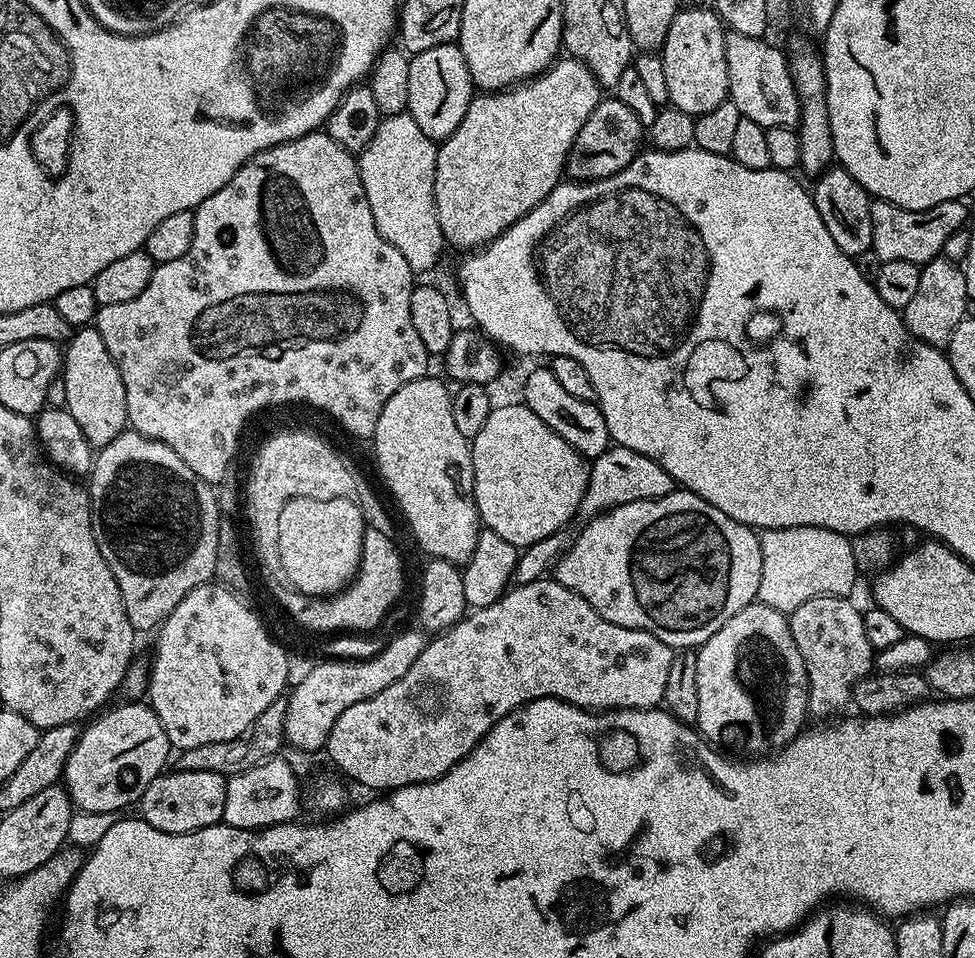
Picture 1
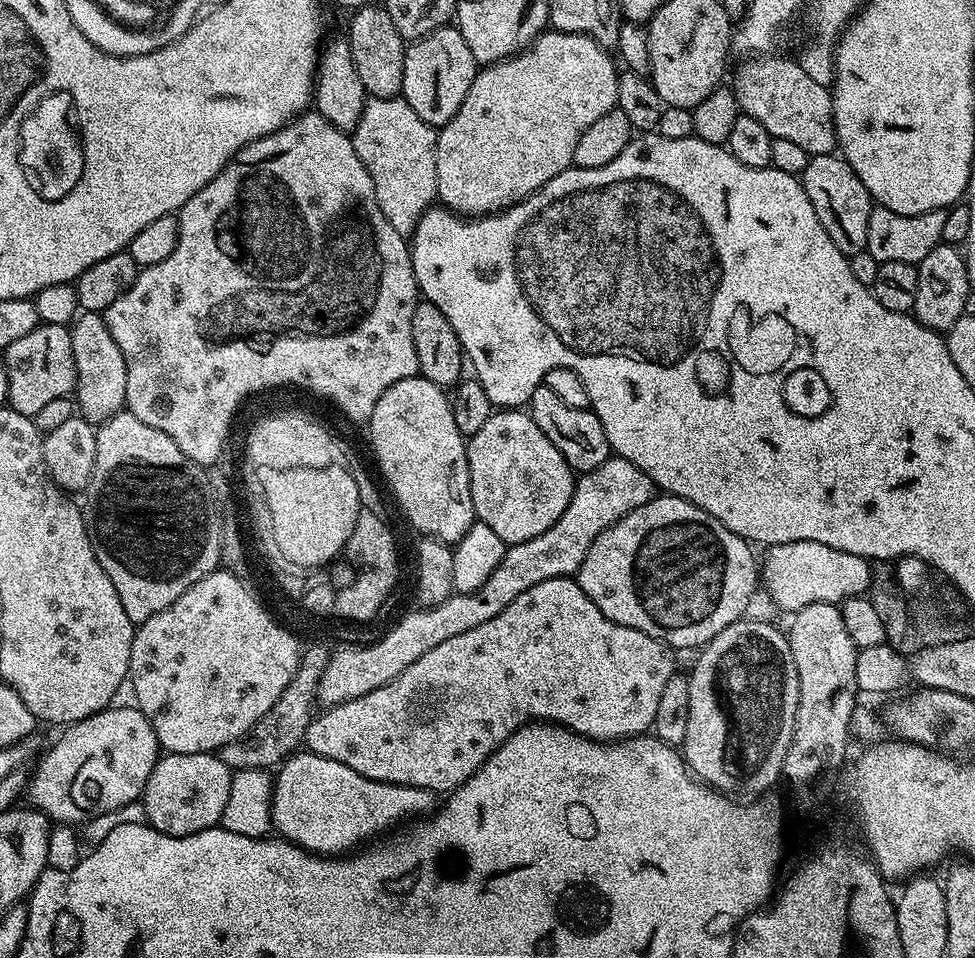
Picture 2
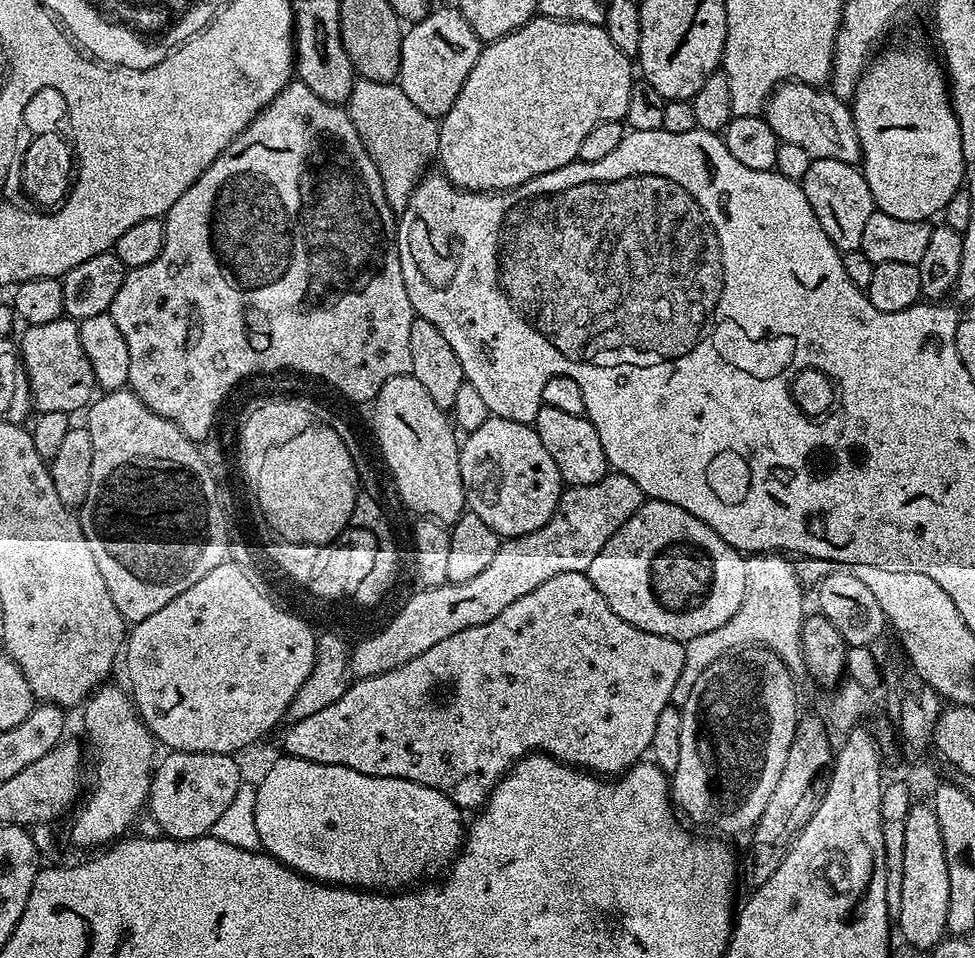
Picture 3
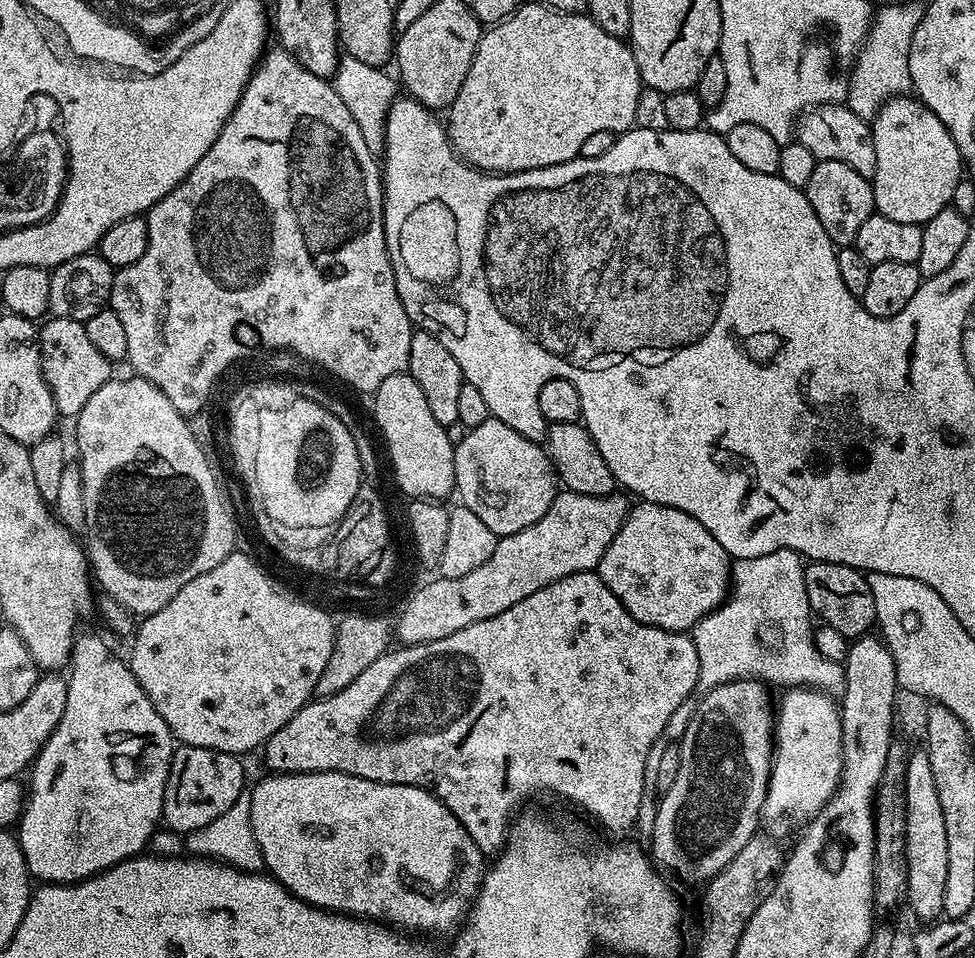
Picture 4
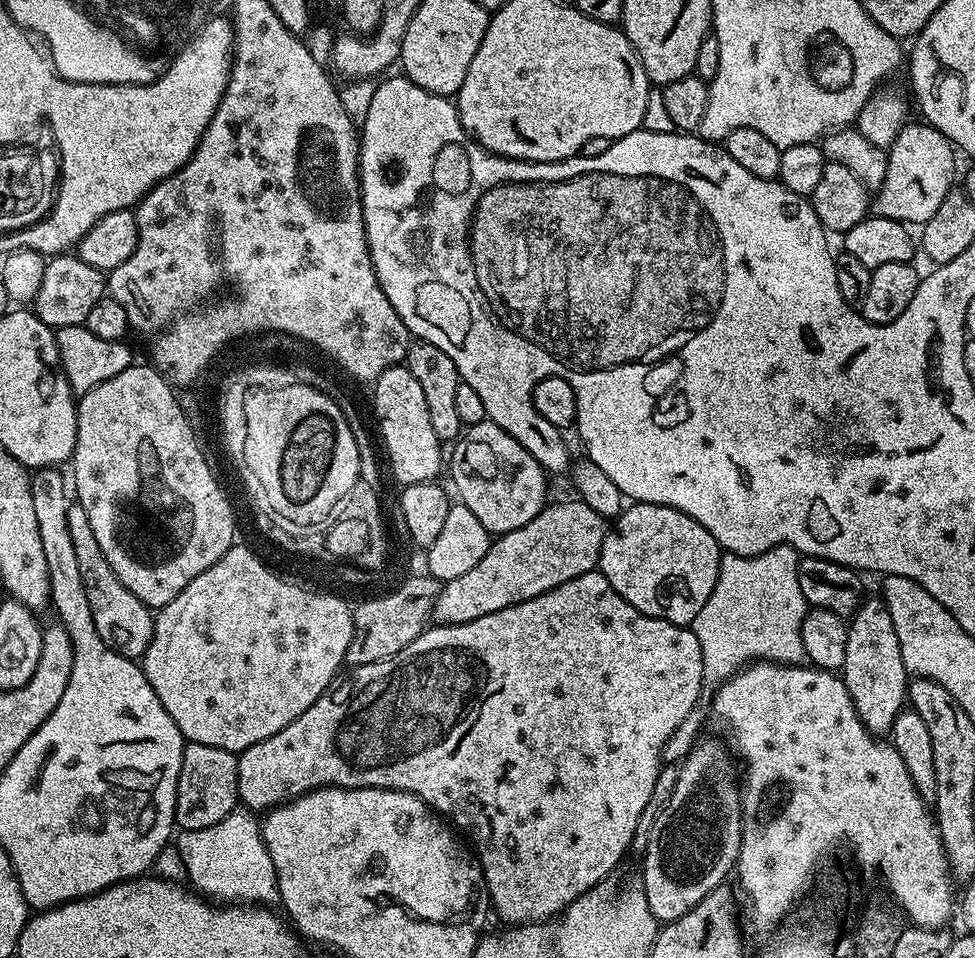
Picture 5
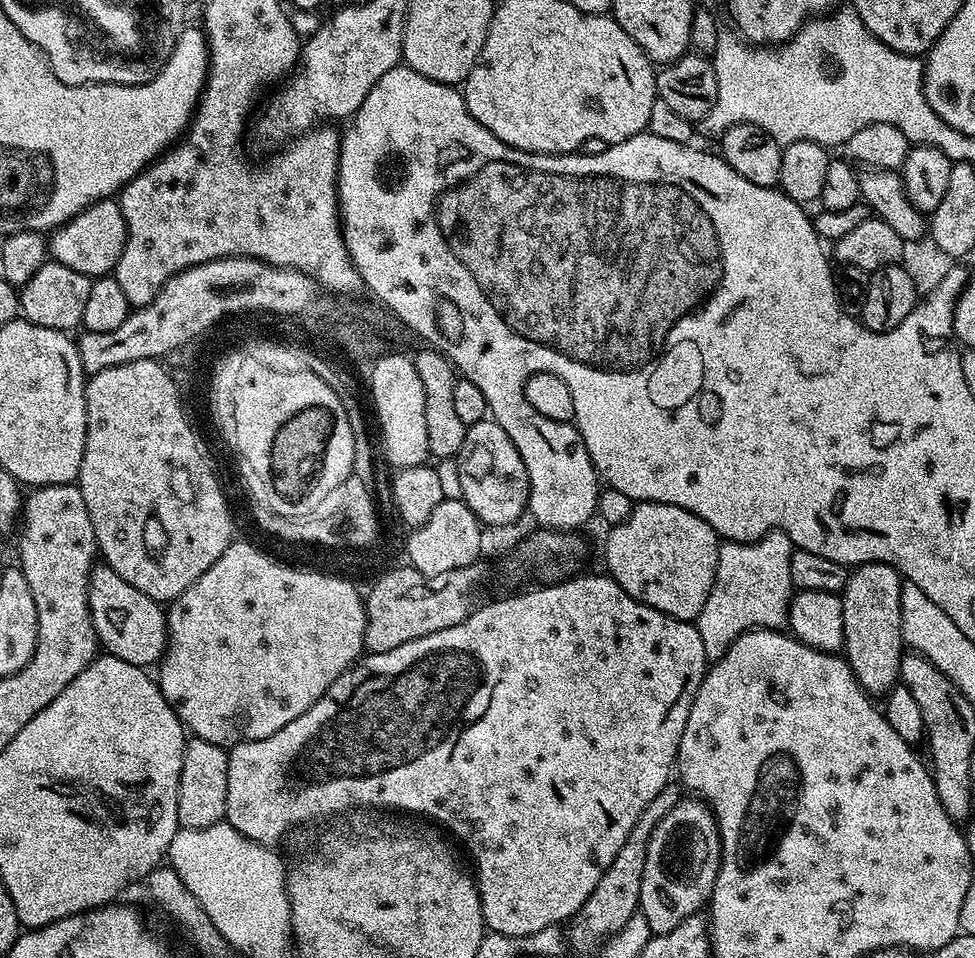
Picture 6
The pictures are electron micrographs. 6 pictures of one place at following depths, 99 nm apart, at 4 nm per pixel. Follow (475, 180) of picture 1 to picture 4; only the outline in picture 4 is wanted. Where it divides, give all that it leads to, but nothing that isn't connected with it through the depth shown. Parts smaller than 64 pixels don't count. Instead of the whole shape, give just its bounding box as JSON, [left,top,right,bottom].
[446,2,642,174]

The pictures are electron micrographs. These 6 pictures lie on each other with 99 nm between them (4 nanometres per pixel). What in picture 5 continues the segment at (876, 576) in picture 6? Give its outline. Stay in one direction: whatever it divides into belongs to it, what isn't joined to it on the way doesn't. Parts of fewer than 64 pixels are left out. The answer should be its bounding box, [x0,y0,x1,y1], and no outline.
[842,599,910,734]

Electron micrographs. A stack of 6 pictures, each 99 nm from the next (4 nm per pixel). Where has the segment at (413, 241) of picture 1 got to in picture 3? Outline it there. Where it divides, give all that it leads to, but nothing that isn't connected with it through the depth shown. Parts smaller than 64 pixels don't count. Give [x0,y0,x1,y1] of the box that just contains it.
[346,79,439,210]

